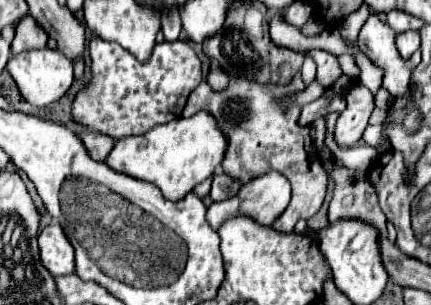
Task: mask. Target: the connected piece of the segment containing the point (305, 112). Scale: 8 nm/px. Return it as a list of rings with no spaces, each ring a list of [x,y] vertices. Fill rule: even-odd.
[[[318,98],[316,102],[310,102],[302,108],[300,112],[300,124],[308,126],[312,120],[330,114],[330,112],[342,112],[346,108],[346,100],[344,98]]]

